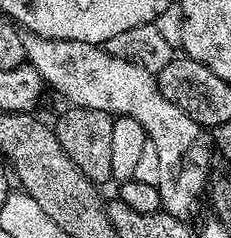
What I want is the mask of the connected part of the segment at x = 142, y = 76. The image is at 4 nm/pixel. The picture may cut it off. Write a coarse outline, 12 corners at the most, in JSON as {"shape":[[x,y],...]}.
{"shape":[[22,32],[25,60],[70,106],[130,116],[159,153],[161,209],[210,184],[206,126],[155,74],[104,47]]}

